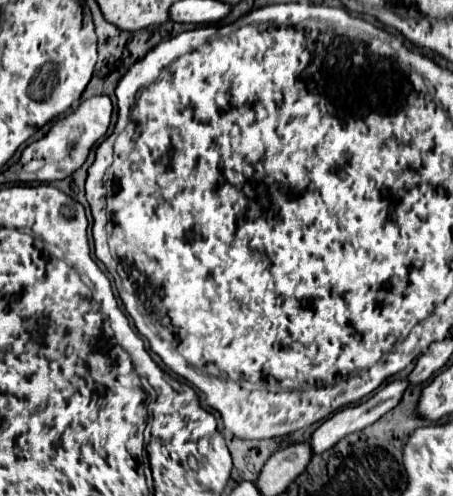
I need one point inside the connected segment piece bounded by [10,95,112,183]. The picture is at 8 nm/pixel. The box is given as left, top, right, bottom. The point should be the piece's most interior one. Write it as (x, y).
(65, 148)

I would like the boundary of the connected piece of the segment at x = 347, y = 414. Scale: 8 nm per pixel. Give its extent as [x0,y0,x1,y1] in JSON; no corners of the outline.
[310,379,410,453]

